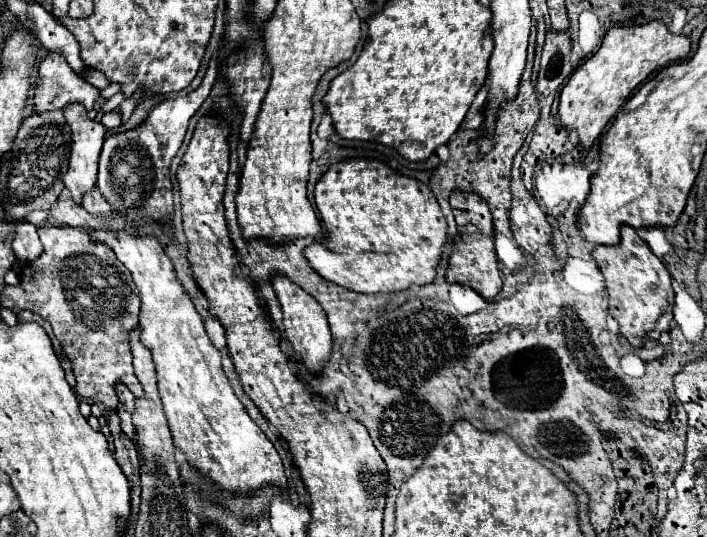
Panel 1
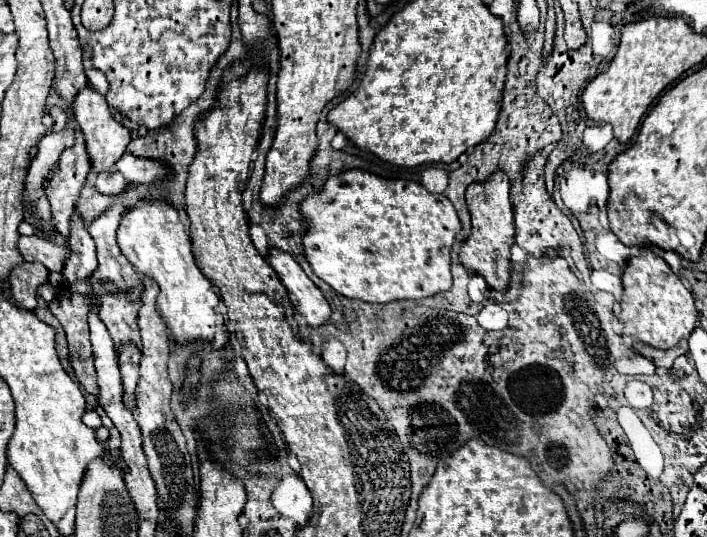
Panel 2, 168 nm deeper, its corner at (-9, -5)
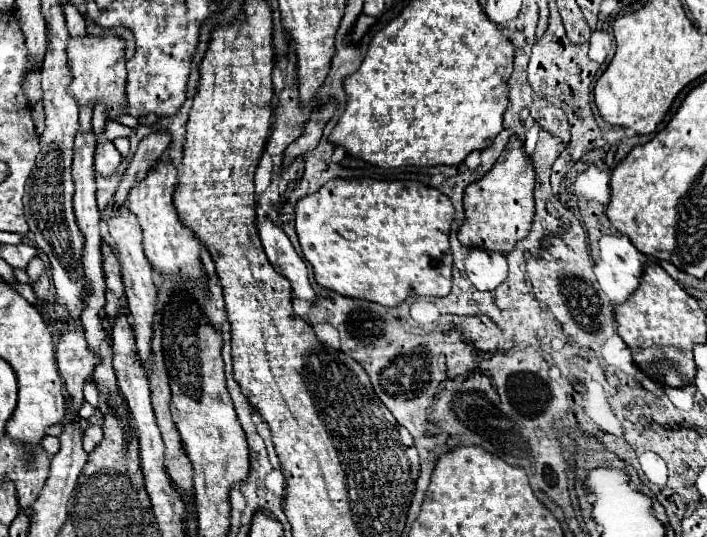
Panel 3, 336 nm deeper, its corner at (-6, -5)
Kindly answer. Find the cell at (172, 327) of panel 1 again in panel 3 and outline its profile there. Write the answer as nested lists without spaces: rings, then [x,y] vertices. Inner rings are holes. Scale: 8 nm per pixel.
[[[155,162],[145,178],[137,182],[127,198],[127,208],[137,216],[141,230],[143,230],[143,248],[149,264],[159,270],[161,274],[181,272],[189,278],[195,278],[197,284],[203,282],[203,270],[201,270],[201,258],[199,258],[199,240],[195,238],[195,232],[183,226],[179,212],[173,204],[173,190],[177,184],[177,166],[173,162]]]

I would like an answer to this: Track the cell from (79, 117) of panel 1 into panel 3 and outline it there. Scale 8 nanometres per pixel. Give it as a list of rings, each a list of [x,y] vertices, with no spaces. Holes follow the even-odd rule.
[[[81,36],[69,38],[67,42],[69,66],[73,72],[73,82],[69,92],[75,96],[79,106],[87,106],[89,102],[103,100],[109,108],[109,120],[115,114],[125,114],[125,40],[119,36]]]

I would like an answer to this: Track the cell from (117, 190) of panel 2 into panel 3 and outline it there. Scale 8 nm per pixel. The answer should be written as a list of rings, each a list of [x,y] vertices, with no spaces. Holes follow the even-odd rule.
[[[99,136],[97,150],[95,150],[95,170],[97,170],[97,174],[111,176],[119,168],[119,164],[121,164],[119,150],[113,146],[113,142]]]

